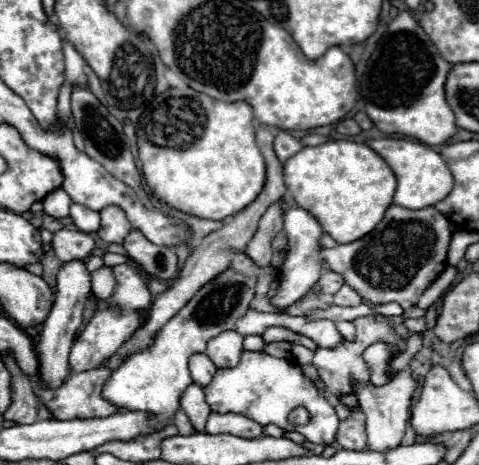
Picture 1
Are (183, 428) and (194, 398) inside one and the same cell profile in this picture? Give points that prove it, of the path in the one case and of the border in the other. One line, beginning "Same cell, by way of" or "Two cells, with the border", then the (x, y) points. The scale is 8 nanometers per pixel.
Two cells, with the border (180, 409), (184, 410), (186, 416), (188, 416), (188, 418), (190, 419), (190, 422), (194, 427), (195, 433)

